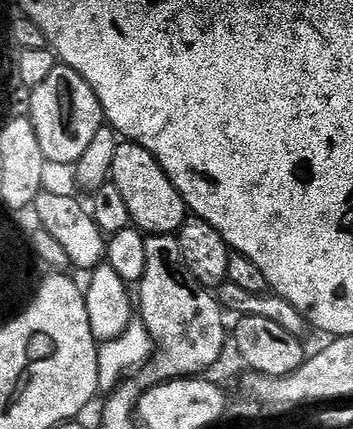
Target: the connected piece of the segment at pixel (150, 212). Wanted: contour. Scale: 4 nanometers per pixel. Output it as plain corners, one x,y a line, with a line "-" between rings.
121,142
114,153
110,181
122,193
126,200
126,209
130,209
132,226
145,236
176,235
183,227
185,219
189,218
188,206
182,201
178,189
166,177
162,165
142,145

